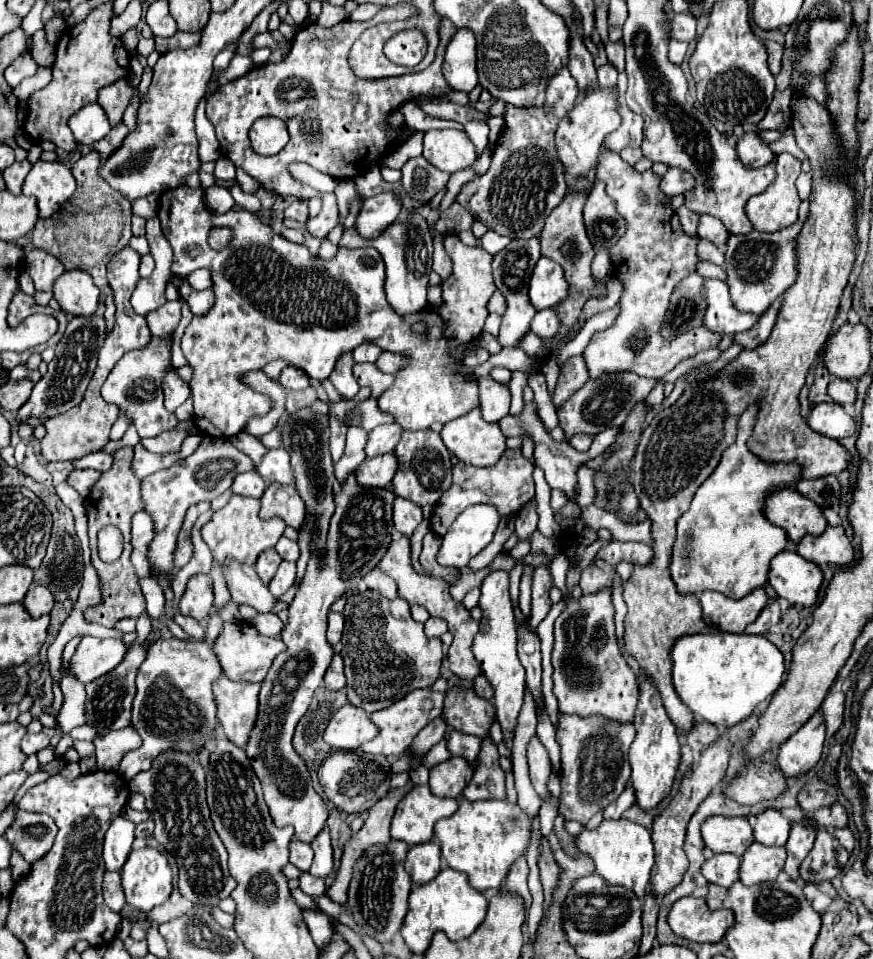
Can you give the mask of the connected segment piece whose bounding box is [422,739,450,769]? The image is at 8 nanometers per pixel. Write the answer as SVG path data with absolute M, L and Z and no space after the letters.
M442 739L438 745L434 745L434 749L428 751L428 755L422 759L422 765L426 765L426 767L430 769L430 767L434 767L434 765L446 761L446 759L450 759L450 753L448 753L446 743L444 743L444 739Z

